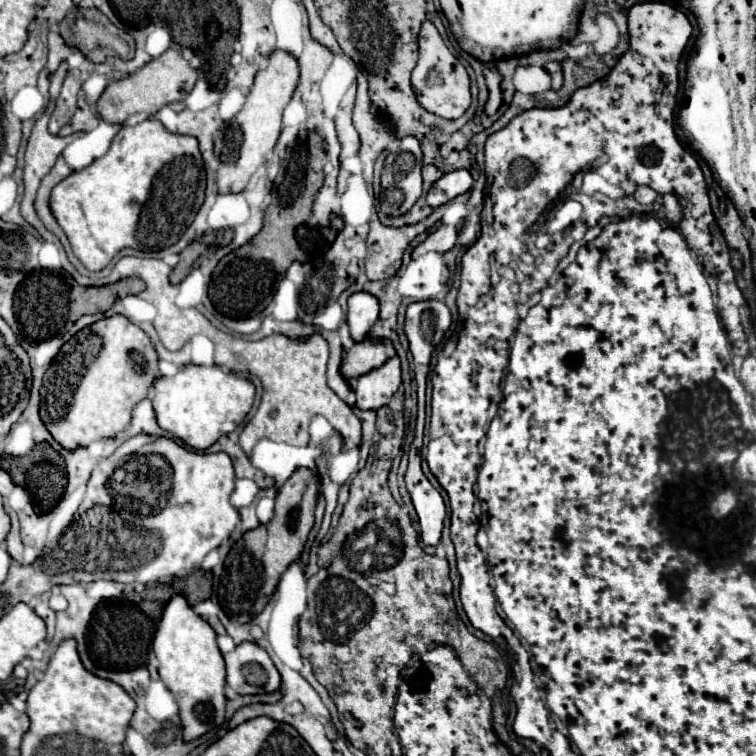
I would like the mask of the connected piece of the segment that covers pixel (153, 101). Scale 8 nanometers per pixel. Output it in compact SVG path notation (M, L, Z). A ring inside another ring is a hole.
M168 49L158 59L152 59L136 73L120 79L120 81L108 83L108 87L104 89L102 97L96 103L98 113L104 121L118 123L118 125L122 125L134 113L154 115L162 105L168 105L174 101L184 101L188 97L188 93L192 91L192 87L196 85L196 79L198 79L198 75L192 75L192 65L182 57L182 53L176 49Z

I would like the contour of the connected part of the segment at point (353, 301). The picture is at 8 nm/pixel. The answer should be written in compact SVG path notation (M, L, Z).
M358 291L348 297L348 325L354 341L368 337L368 331L378 319L378 311L380 303L376 303L376 297L368 295L366 291Z

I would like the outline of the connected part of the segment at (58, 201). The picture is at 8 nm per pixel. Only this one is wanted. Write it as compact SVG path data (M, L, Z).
M148 117L138 125L122 125L104 157L62 179L52 189L50 207L58 219L58 225L70 239L74 255L84 263L88 271L100 271L124 247L140 251L160 251L178 243L204 203L204 189L206 175L198 139L192 135L172 133L158 119Z

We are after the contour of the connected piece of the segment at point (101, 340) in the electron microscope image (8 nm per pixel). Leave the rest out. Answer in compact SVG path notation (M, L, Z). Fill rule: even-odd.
M124 315L104 317L84 327L70 341L66 341L58 351L56 359L50 363L40 389L40 417L46 429L54 435L54 439L66 449L86 447L96 439L114 437L128 427L132 407L148 395L148 387L152 385L156 375L158 355L150 337L138 325L130 323Z

